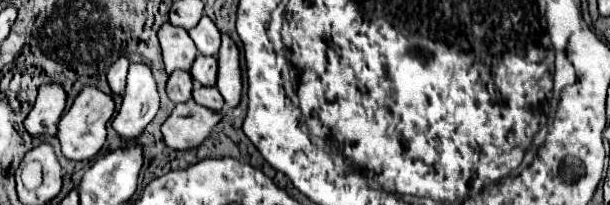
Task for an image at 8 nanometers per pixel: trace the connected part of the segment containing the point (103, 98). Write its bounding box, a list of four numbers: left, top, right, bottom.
[57,86,115,160]

